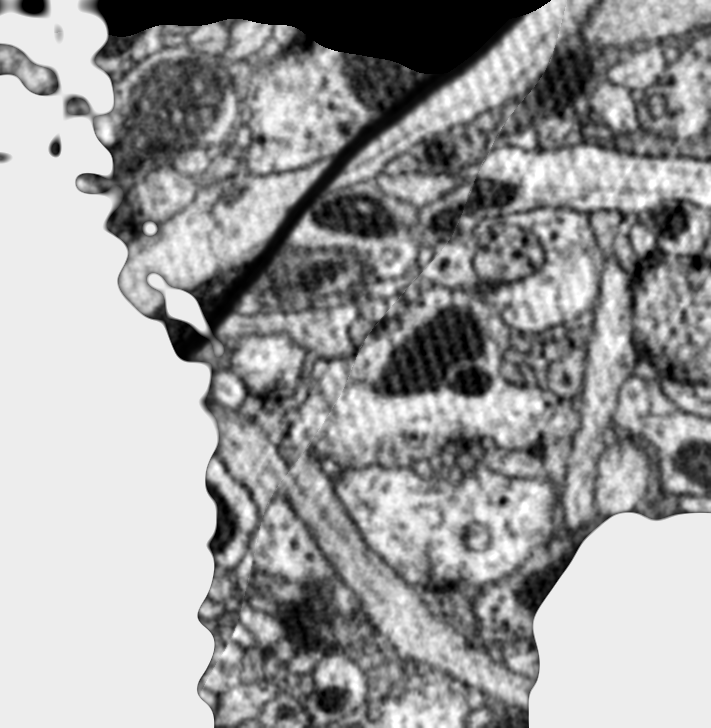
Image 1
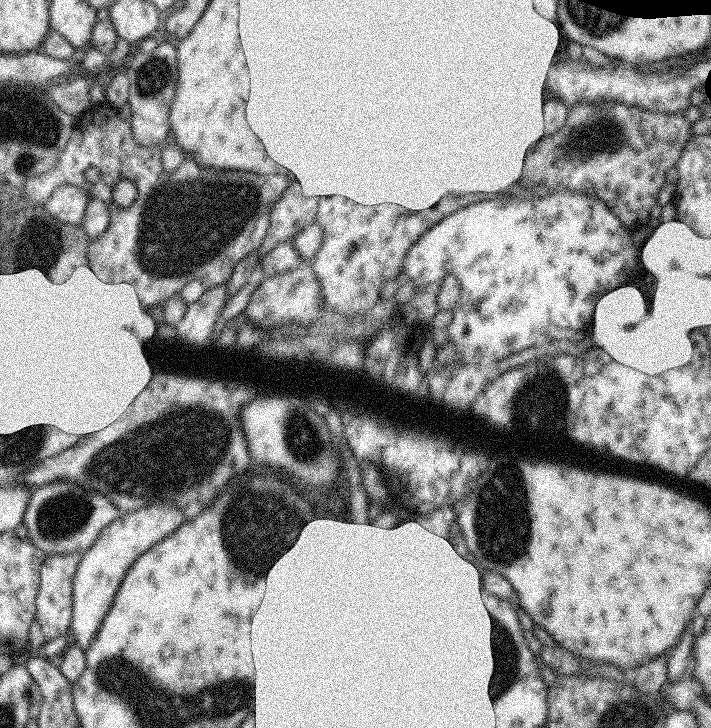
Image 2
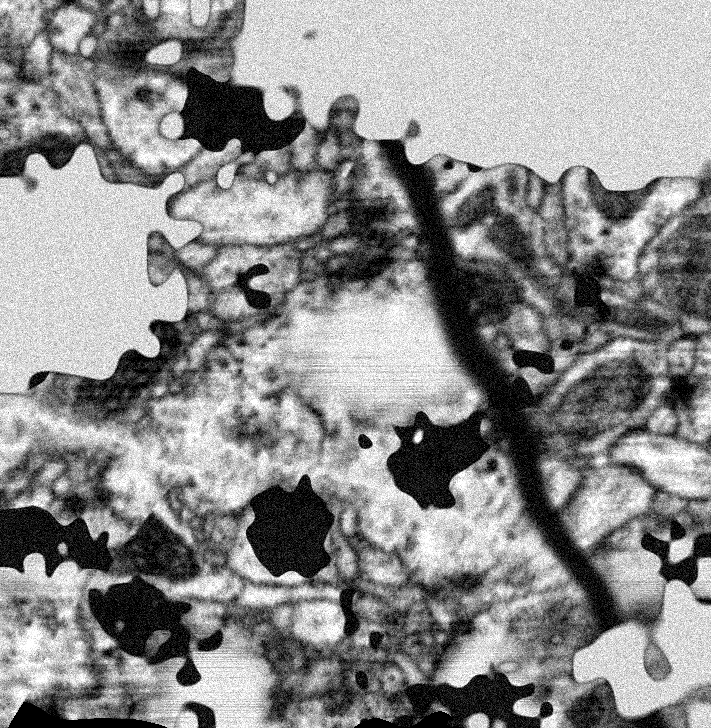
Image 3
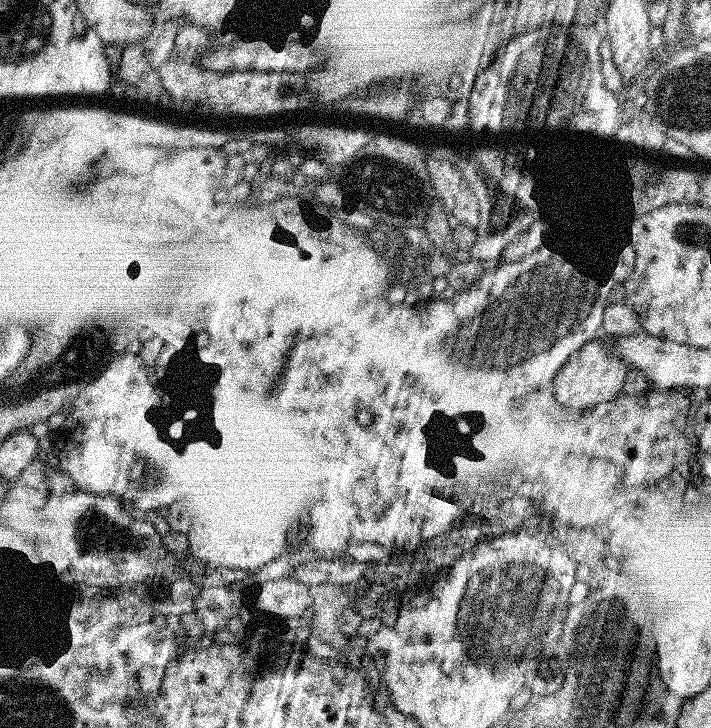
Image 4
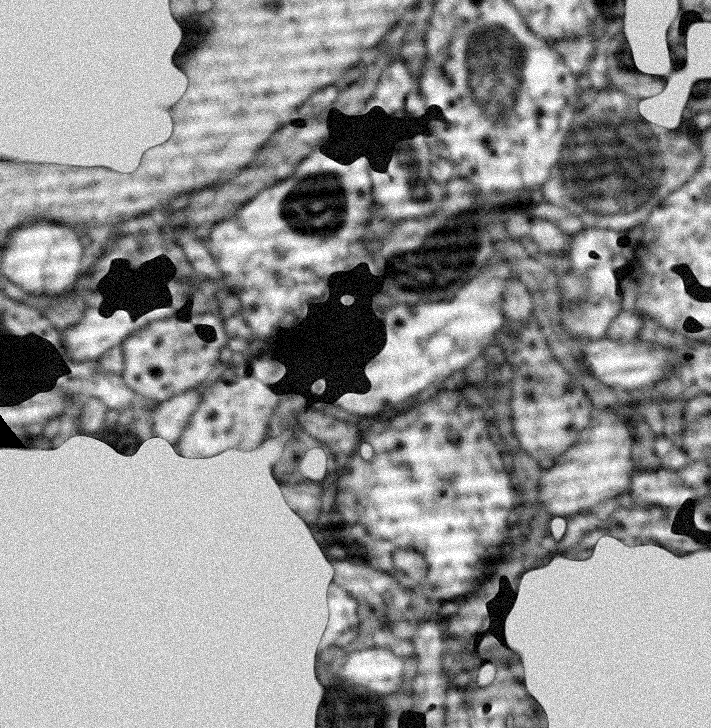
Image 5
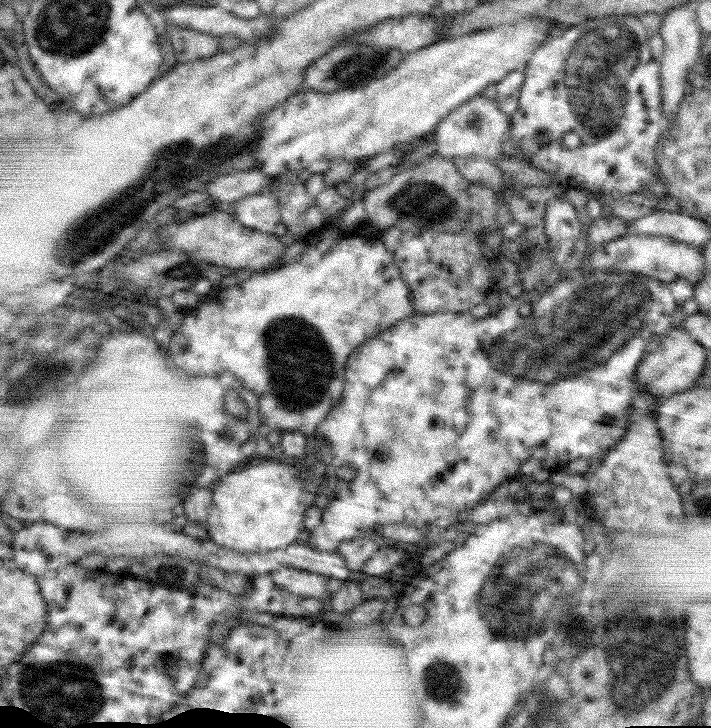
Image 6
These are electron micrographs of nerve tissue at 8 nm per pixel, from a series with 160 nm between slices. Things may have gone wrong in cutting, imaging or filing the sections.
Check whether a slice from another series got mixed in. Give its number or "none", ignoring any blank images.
2

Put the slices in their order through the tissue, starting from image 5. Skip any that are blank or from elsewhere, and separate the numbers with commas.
5, 3, 4, 6, 1

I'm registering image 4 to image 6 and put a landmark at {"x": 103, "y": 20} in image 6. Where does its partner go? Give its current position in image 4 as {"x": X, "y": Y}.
{"x": 52, "y": 30}

